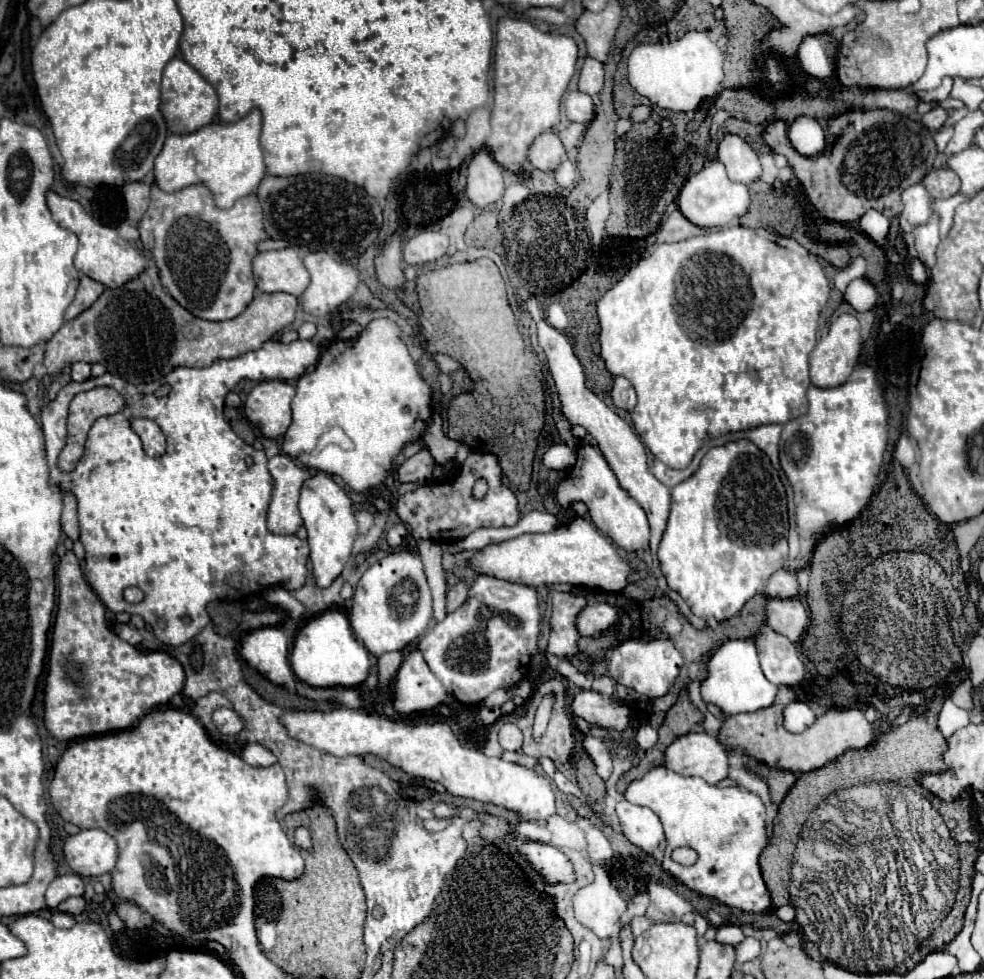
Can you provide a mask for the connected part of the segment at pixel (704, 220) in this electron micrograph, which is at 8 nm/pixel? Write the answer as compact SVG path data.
M717 160L707 162L705 168L701 172L697 172L695 176L691 176L691 180L687 180L687 184L681 188L679 194L679 210L683 212L683 216L701 226L701 228L713 228L713 226L727 226L733 220L741 218L747 208L749 208L749 192L745 184L739 182L731 182L727 178L727 172L723 168L723 164L719 164Z

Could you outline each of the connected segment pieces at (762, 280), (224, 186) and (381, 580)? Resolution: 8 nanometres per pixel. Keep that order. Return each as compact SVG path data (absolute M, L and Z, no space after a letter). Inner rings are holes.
M733 226L719 232L687 238L677 244L661 244L649 258L641 260L611 290L607 290L605 296L597 302L597 316L601 324L601 358L605 360L605 366L613 376L625 376L635 386L639 404L631 412L631 418L639 438L651 450L651 454L671 468L685 468L689 466L693 454L703 446L707 436L739 432L761 424L787 424L789 420L805 414L807 388L811 384L807 358L815 348L817 320L823 306L827 304L829 290L829 282L821 264L817 262L817 256L811 254L807 248L797 244L793 238L775 236L763 228L749 230L743 226Z
M257 108L233 124L213 122L191 134L171 134L161 154L155 158L155 182L165 192L177 192L185 186L203 182L221 208L231 208L239 198L255 192L267 172L259 136L261 110Z
M403 546L401 550L395 550L389 556L385 556L383 560L379 560L377 564L373 564L361 576L361 580L355 588L355 594L353 594L353 610L351 610L349 622L351 622L351 628L353 628L355 636L363 640L365 648L371 654L381 656L385 652L403 650L409 642L421 638L421 634L427 630L427 626L433 618L433 606L431 604L433 604L433 598L431 598L431 590L427 586L423 558L419 556L417 550L411 550L411 548Z

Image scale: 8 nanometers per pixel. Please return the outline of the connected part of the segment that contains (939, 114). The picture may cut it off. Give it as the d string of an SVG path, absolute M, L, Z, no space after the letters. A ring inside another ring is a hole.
M935 106L931 112L927 112L925 116L923 116L923 124L927 126L927 128L931 128L931 130L939 130L943 124L945 124L945 120L947 120L947 112L941 108L941 106Z

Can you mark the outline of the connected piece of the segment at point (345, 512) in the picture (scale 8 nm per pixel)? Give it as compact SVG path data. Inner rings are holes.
M315 472L311 478L303 482L301 496L299 496L299 510L309 534L307 540L311 546L313 574L319 586L329 586L341 574L345 562L349 560L351 546L357 536L357 520L353 514L353 502L329 474Z

